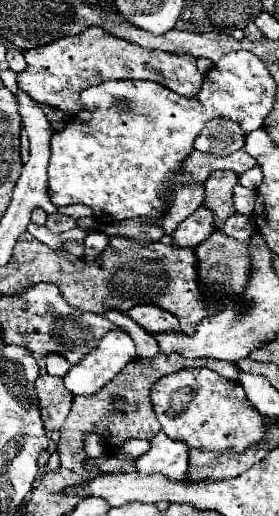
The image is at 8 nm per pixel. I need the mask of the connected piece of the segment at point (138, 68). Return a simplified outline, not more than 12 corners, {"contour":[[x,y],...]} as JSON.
{"contour":[[89,28],[25,50],[19,90],[75,116],[105,80],[151,80],[185,98],[191,56]]}

